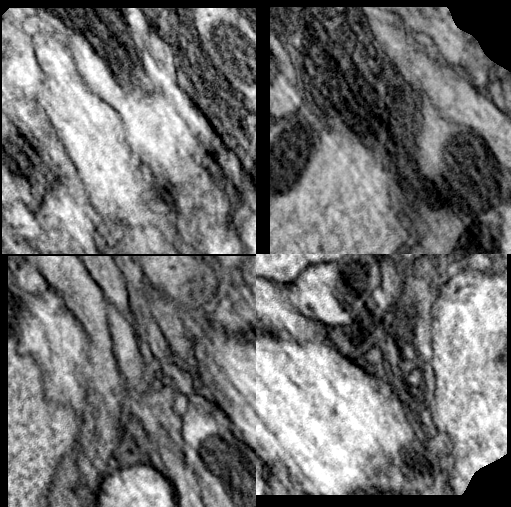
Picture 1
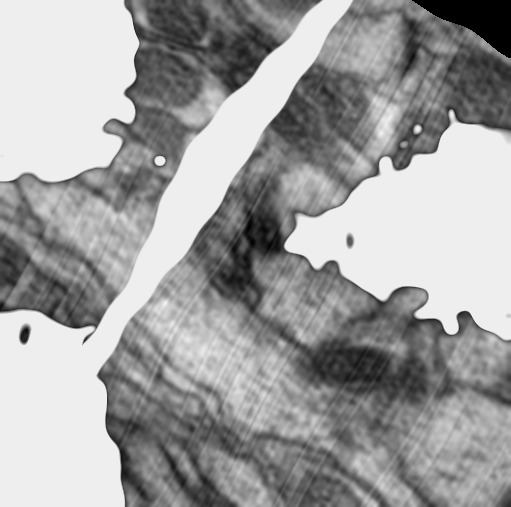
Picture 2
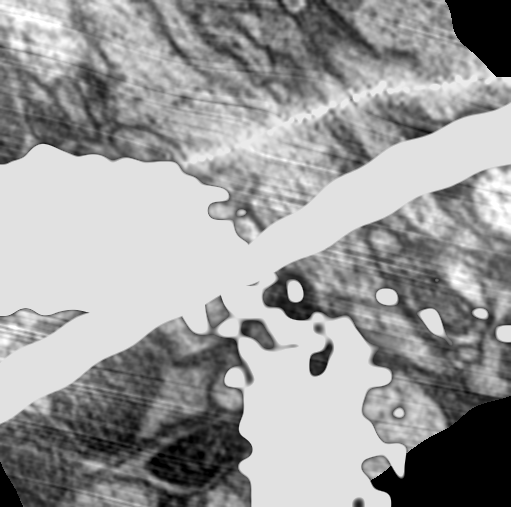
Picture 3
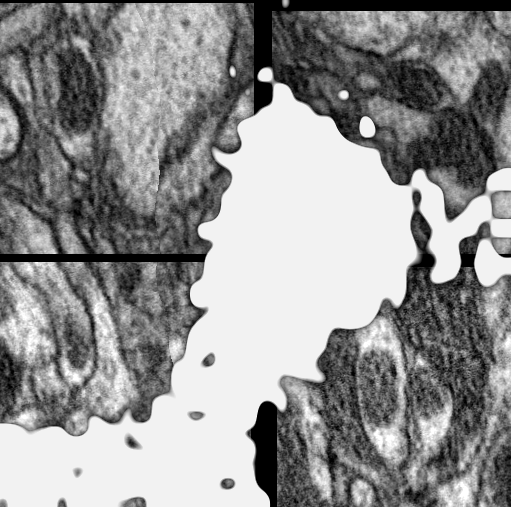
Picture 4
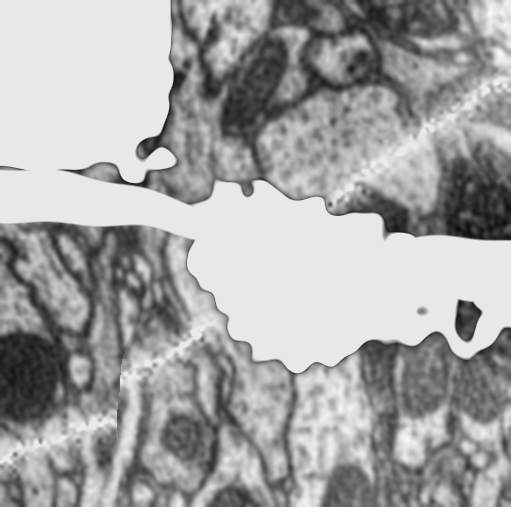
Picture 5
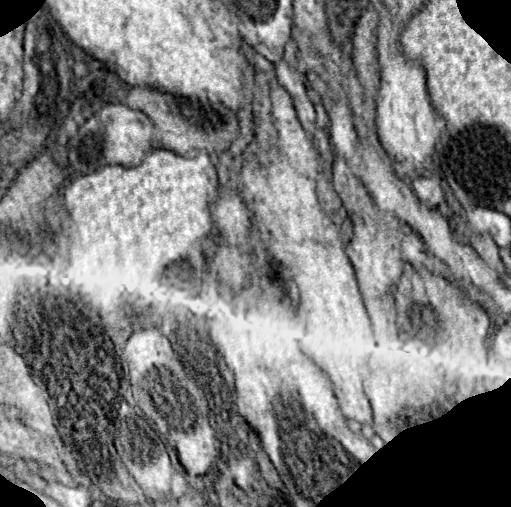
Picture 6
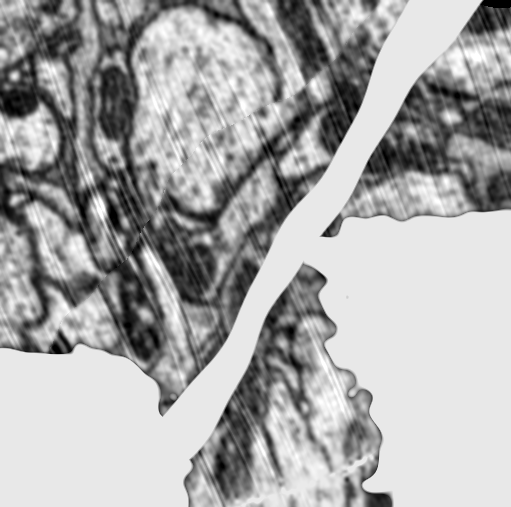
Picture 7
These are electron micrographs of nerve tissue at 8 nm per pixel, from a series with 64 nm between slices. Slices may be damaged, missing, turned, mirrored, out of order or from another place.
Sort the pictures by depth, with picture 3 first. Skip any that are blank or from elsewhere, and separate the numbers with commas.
3, 2, 5, 6, 1, 4, 7

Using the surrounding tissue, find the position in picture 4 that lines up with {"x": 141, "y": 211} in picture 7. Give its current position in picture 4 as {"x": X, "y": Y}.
{"x": 105, "y": 199}

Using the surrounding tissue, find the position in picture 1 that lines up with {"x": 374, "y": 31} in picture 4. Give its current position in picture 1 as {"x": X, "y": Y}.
{"x": 462, "y": 299}

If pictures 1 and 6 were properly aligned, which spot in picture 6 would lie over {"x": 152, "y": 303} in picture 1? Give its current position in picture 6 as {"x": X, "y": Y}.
{"x": 308, "y": 157}

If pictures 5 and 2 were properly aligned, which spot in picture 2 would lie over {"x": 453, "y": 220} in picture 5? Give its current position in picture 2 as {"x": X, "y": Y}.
{"x": 291, "y": 133}

